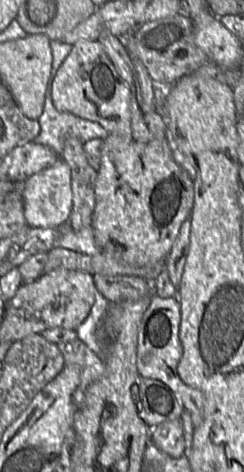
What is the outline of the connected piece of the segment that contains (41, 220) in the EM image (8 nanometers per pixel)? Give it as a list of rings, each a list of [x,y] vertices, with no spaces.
[[[60,158],[54,165],[32,175],[22,184],[24,217],[32,228],[61,228],[72,211],[71,170]]]

